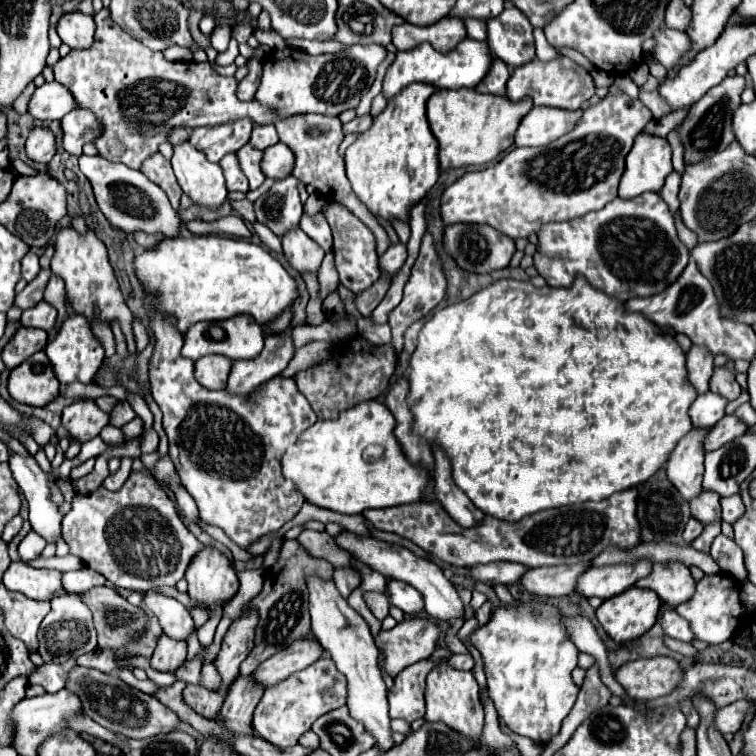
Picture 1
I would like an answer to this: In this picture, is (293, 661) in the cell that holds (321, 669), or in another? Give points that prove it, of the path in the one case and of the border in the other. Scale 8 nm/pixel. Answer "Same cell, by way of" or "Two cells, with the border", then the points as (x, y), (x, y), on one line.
Two cells, with the border (264, 689), (281, 684), (284, 680), (288, 679), (288, 676), (307, 668), (325, 655)

